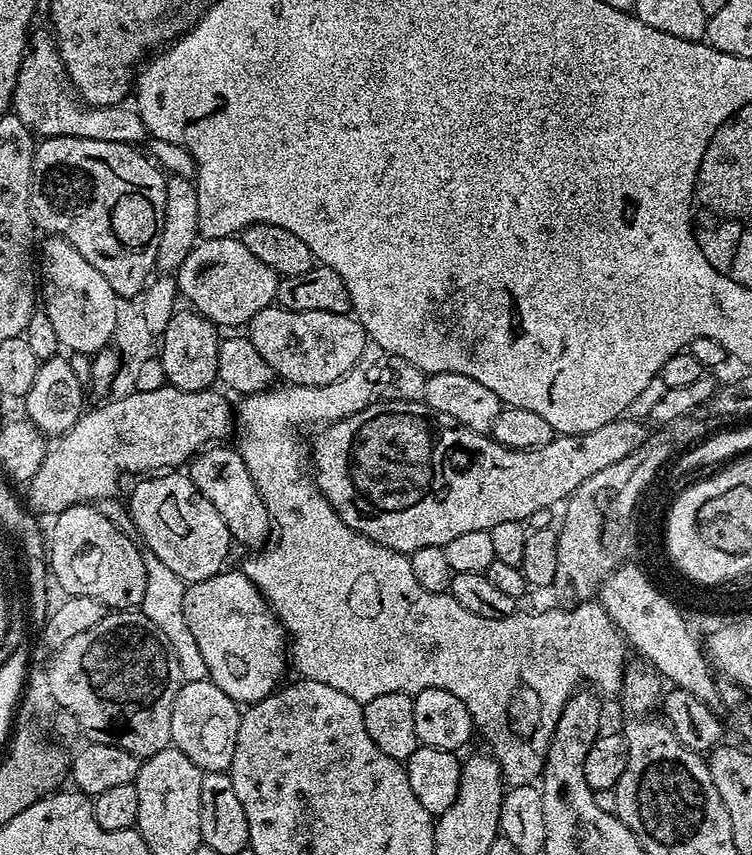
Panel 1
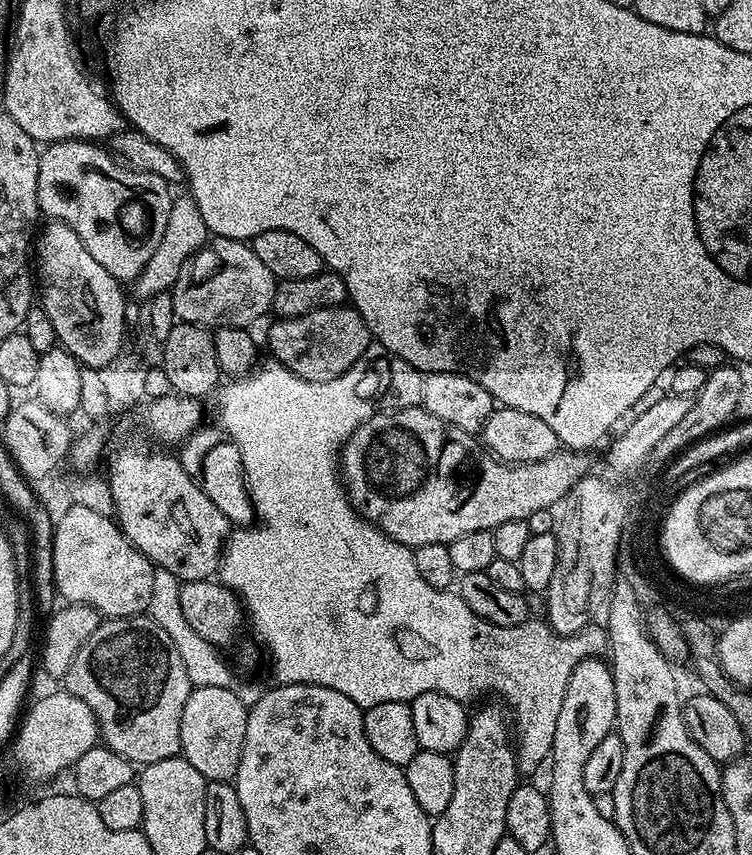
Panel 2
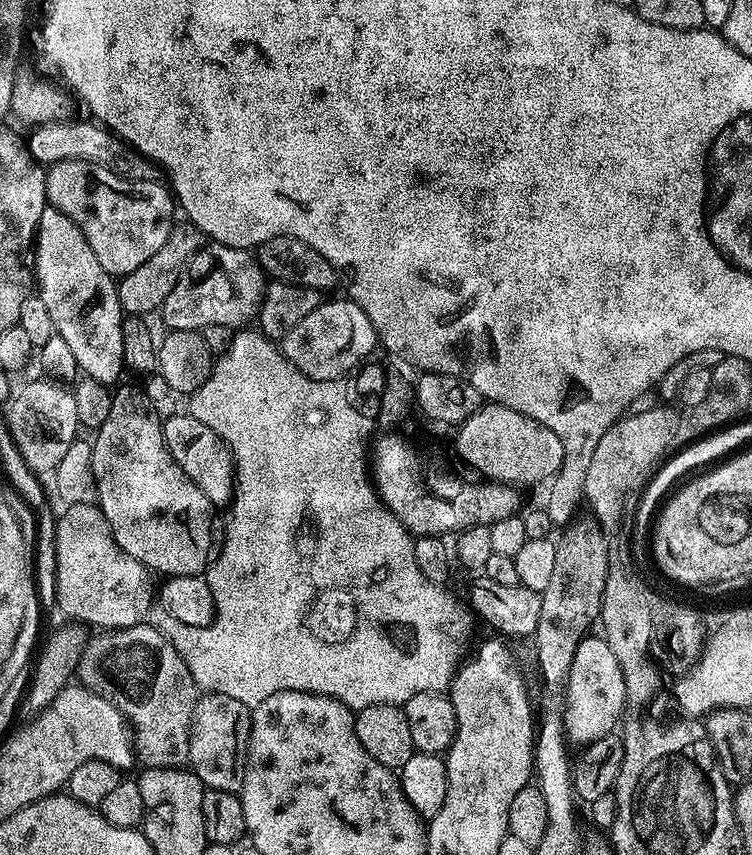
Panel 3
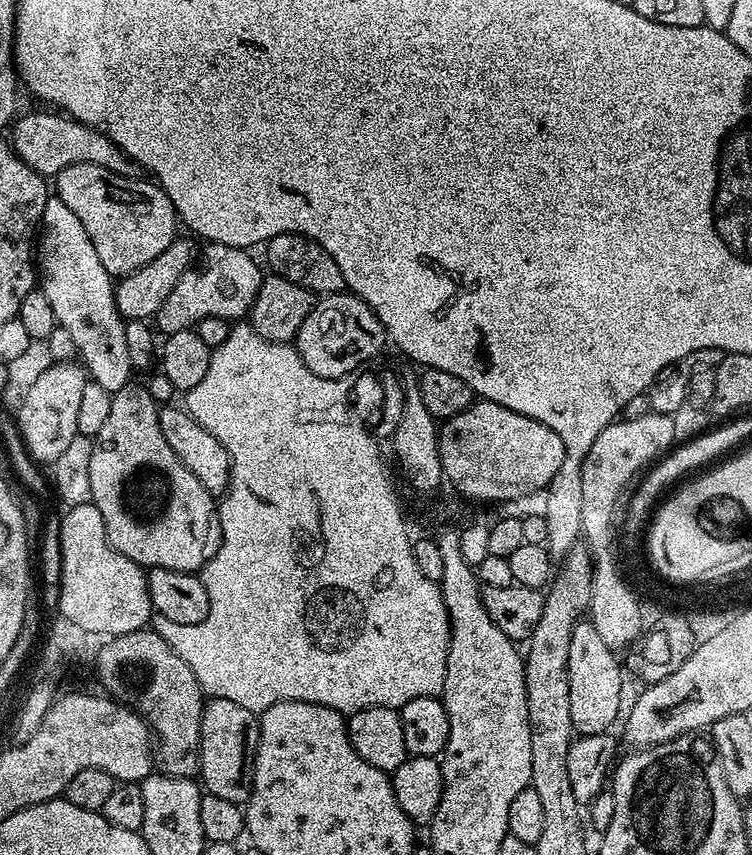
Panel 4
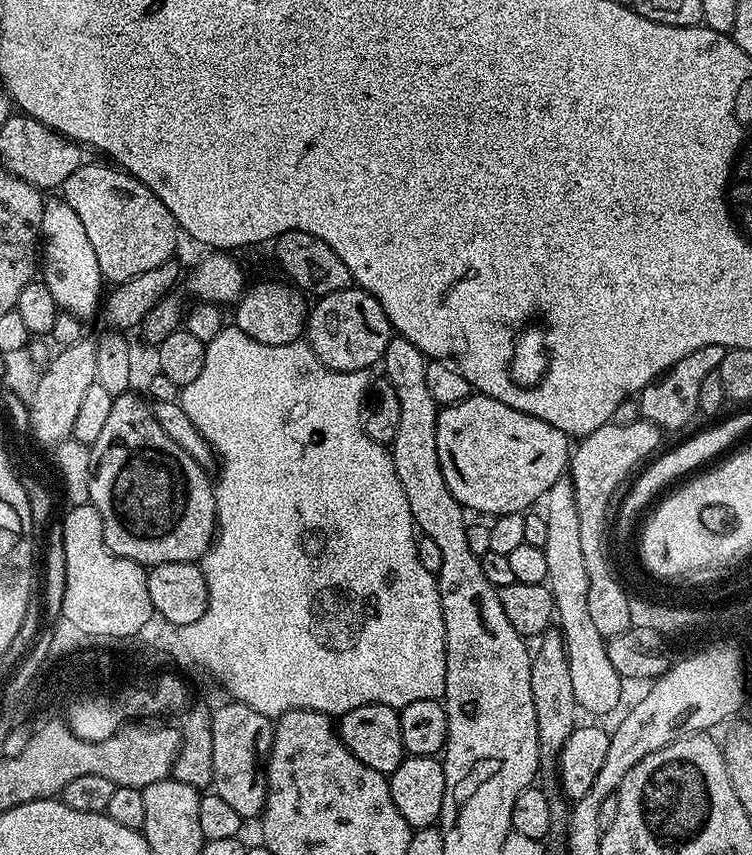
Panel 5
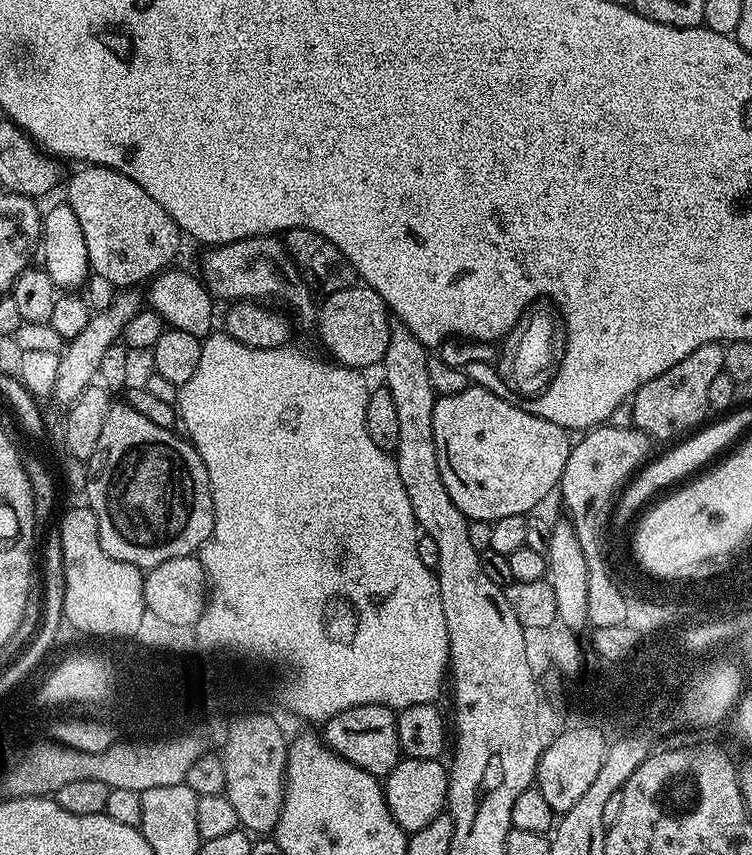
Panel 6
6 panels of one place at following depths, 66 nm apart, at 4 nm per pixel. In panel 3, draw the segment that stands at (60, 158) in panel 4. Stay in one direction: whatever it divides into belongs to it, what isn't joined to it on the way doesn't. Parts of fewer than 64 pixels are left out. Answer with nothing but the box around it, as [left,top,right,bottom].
[26,118,166,182]

